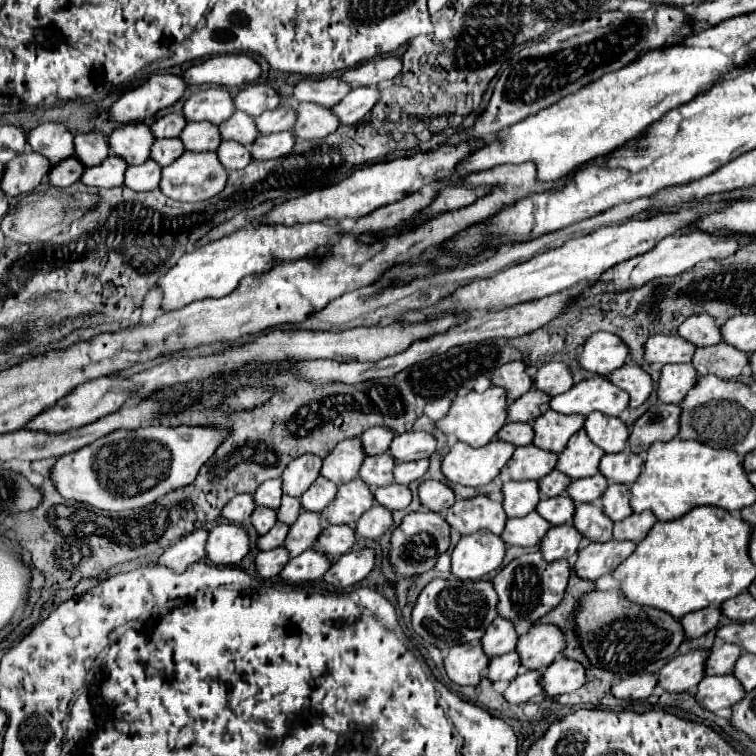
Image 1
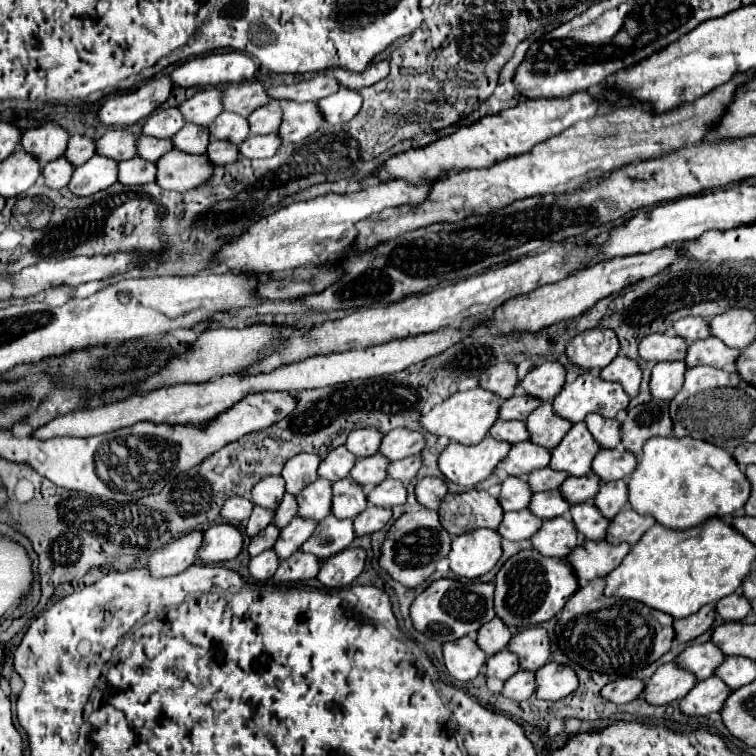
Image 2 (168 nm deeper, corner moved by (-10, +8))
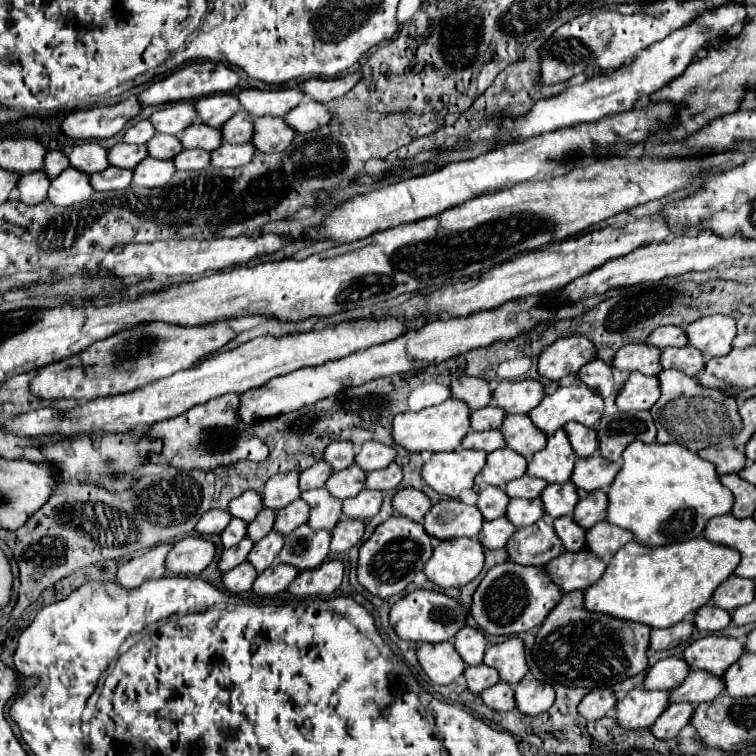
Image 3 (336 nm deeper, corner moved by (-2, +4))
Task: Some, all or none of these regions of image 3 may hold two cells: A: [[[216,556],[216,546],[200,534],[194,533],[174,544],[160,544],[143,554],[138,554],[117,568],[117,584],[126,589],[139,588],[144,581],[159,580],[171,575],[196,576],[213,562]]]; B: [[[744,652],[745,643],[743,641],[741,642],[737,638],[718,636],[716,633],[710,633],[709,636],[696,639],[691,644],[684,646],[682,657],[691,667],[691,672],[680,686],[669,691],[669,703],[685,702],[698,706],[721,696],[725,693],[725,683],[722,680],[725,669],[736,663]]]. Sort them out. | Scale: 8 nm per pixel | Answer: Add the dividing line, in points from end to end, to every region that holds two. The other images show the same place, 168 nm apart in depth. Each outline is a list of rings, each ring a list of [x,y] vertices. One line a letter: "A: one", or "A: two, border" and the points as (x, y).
A: two, border (173, 544), (165, 561), (165, 568), (168, 573)
B: two, border (691, 669), (700, 668), (712, 674), (722, 675)

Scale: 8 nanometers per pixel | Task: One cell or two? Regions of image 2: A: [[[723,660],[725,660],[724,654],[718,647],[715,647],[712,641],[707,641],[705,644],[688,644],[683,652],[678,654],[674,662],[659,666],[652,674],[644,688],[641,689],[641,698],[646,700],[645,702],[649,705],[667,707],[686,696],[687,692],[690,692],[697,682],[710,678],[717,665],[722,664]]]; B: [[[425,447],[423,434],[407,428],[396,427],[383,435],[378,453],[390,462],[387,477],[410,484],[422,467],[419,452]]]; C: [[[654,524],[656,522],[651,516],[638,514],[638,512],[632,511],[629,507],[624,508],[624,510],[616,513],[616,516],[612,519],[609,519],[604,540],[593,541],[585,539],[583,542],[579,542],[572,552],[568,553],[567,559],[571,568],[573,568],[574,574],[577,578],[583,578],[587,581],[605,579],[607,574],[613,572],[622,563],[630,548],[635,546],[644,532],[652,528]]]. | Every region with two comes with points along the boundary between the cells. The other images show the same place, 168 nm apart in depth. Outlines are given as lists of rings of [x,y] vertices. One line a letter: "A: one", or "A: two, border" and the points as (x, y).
A: two, border (674, 662), (678, 667), (688, 671), (696, 682)
B: two, border (418, 455), (407, 455), (390, 462)
C: two, border (605, 538), (610, 543), (625, 542), (630, 547)

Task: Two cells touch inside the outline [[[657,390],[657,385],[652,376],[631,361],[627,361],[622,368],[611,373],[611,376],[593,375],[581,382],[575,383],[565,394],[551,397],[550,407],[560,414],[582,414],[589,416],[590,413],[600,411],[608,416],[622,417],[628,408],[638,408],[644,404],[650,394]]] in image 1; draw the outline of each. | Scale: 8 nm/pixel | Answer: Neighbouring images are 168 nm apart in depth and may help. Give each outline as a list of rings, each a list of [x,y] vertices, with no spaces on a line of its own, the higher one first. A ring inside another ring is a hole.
[[[629,360],[622,368],[612,372],[608,379],[627,392],[630,396],[629,408],[633,409],[644,404],[650,394],[657,390],[652,376],[644,370],[644,367]]]
[[[593,375],[575,383],[565,394],[551,397],[550,407],[560,414],[582,414],[600,411],[608,416],[622,417],[629,408],[630,396],[607,376]]]

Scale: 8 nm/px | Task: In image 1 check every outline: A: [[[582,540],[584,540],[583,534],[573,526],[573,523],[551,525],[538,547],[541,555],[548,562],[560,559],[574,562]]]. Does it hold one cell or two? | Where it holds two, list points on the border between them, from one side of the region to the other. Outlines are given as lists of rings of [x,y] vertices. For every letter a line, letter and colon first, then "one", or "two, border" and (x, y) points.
A: one

